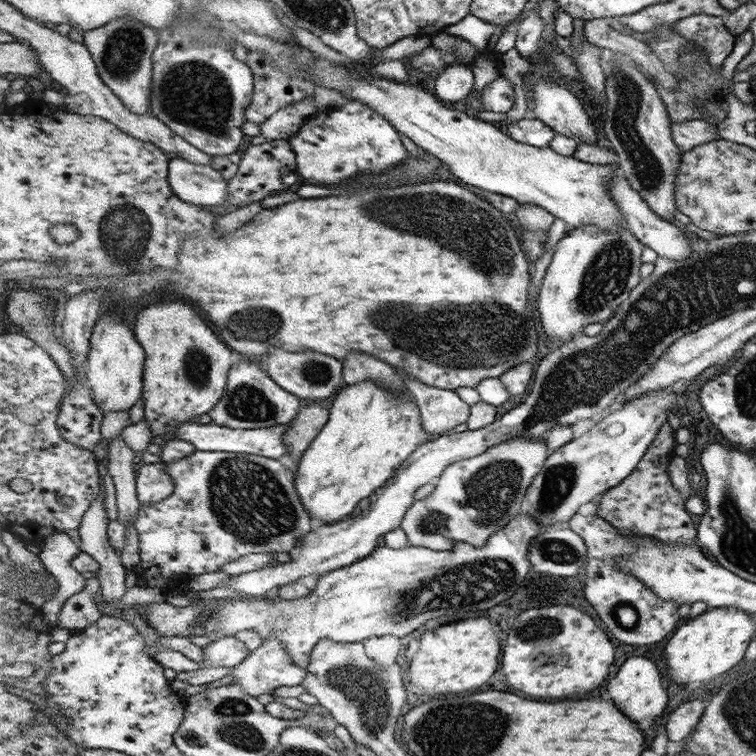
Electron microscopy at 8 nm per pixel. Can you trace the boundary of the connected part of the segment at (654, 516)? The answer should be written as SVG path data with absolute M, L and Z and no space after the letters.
M666 423L633 473L620 485L604 492L598 502L596 515L606 519L606 522L613 523L618 529L633 529L637 534L653 535L664 542L695 544L696 526L690 514L684 510L684 500L680 498L678 490L672 488L668 476L672 446L674 446L674 430Z

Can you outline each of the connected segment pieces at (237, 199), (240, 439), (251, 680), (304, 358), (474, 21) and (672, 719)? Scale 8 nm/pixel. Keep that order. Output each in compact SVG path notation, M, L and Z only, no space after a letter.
M281 139L267 141L260 145L251 145L241 156L238 174L229 180L230 196L220 208L220 213L238 210L243 206L248 206L252 202L264 199L264 196L280 190L288 190L292 184L298 182L296 174L296 162L294 152L290 152L289 140Z
M190 421L177 430L173 439L178 438L193 442L199 451L257 454L265 456L266 458L277 459L283 454L287 454L287 446L285 446L283 441L283 434L285 433L286 427L287 424L277 424L270 428L250 428L244 430L243 428L236 429L220 426L216 422L206 425Z
M270 638L263 640L260 647L255 648L238 666L234 667L233 682L230 685L241 686L249 695L256 698L259 694L273 693L280 686L298 686L302 684L307 675L307 670L297 665L288 654L287 648L278 640Z
M274 348L274 350L270 350L270 354L266 354L264 364L266 364L269 377L278 383L278 386L300 398L318 402L332 394L340 393L347 385L343 374L344 363L318 351L304 350L304 352L296 354L296 352L284 352L280 348Z
M472 12L456 25L448 25L443 32L453 37L460 36L482 50L491 47L498 34L498 30L493 30L492 24L481 21Z
M700 700L680 704L676 710L670 713L666 723L667 735L670 742L678 742L695 731L700 722L706 704Z

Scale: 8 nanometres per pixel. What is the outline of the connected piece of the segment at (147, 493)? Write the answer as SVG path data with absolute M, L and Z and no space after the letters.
M164 461L143 464L137 479L139 499L143 506L169 499L176 492L178 485Z

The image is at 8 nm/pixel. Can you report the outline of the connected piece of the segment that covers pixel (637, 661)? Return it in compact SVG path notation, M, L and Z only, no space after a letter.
M634 656L628 658L622 668L618 670L618 674L608 682L606 692L610 696L610 700L622 708L624 714L630 714L630 718L634 718L634 722L642 722L644 718L652 718L662 714L662 710L668 706L668 694L666 688L662 686L662 674L660 668L644 658L644 656Z

